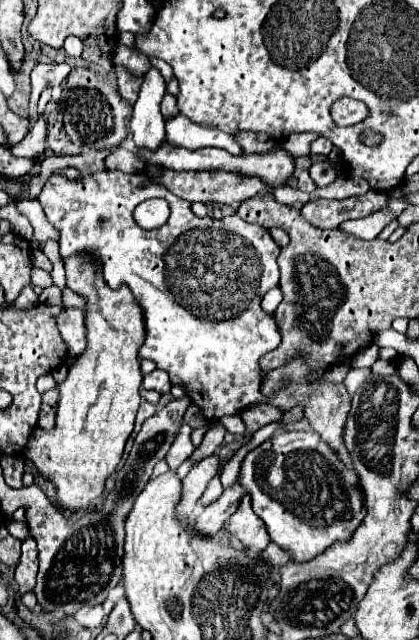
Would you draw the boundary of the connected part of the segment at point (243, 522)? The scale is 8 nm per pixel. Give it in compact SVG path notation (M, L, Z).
M242 496L242 500L238 502L238 510L224 526L224 534L238 538L242 546L256 546L256 550L264 550L270 542L264 520L258 518L250 506L250 496Z

